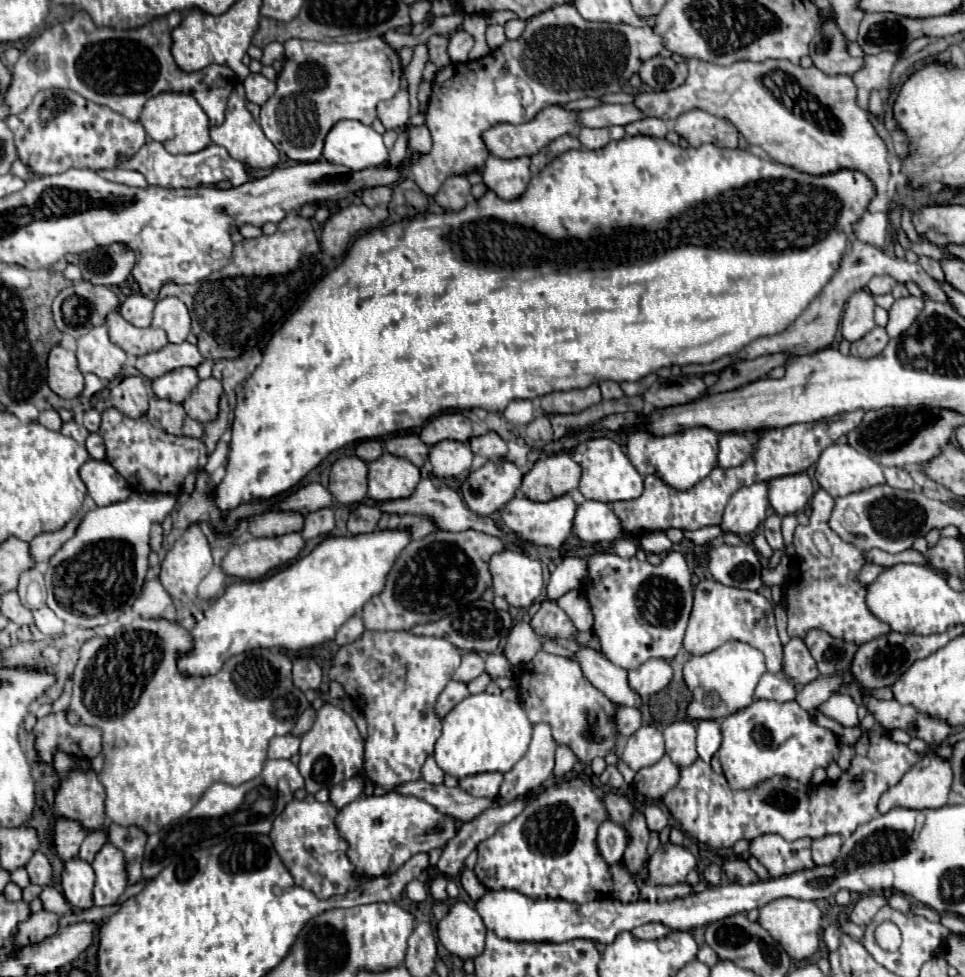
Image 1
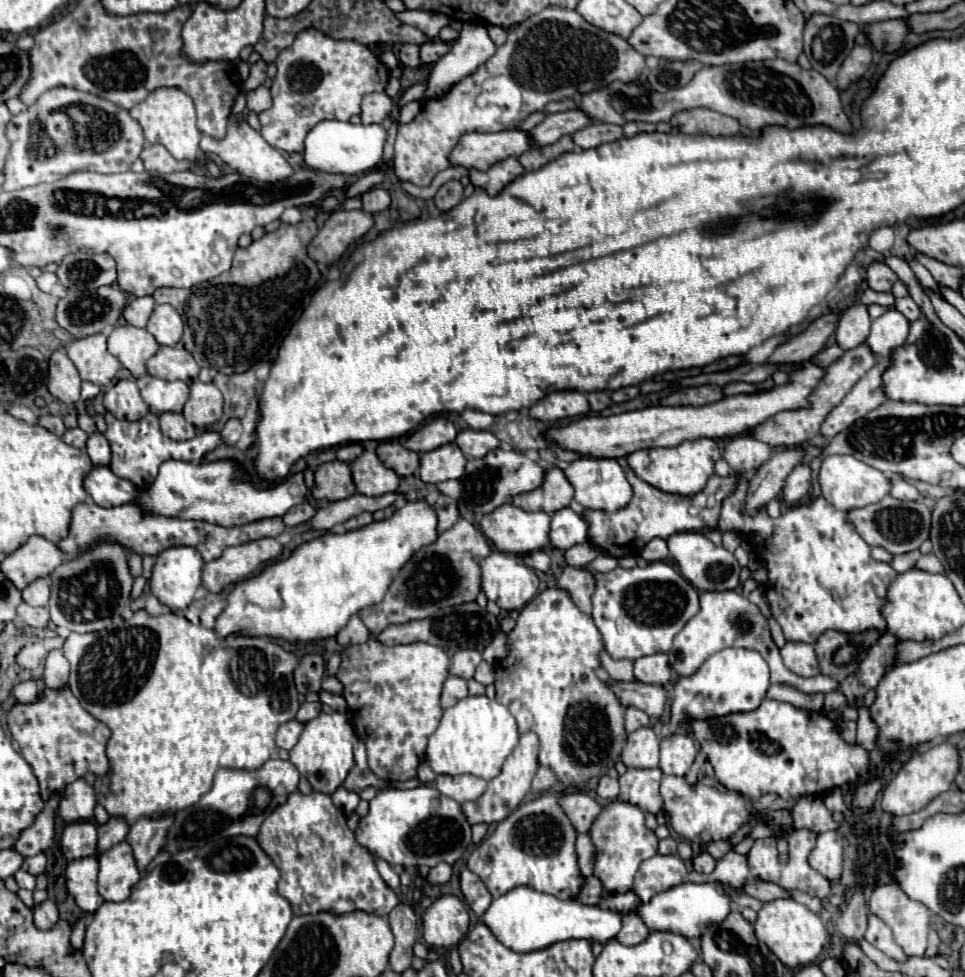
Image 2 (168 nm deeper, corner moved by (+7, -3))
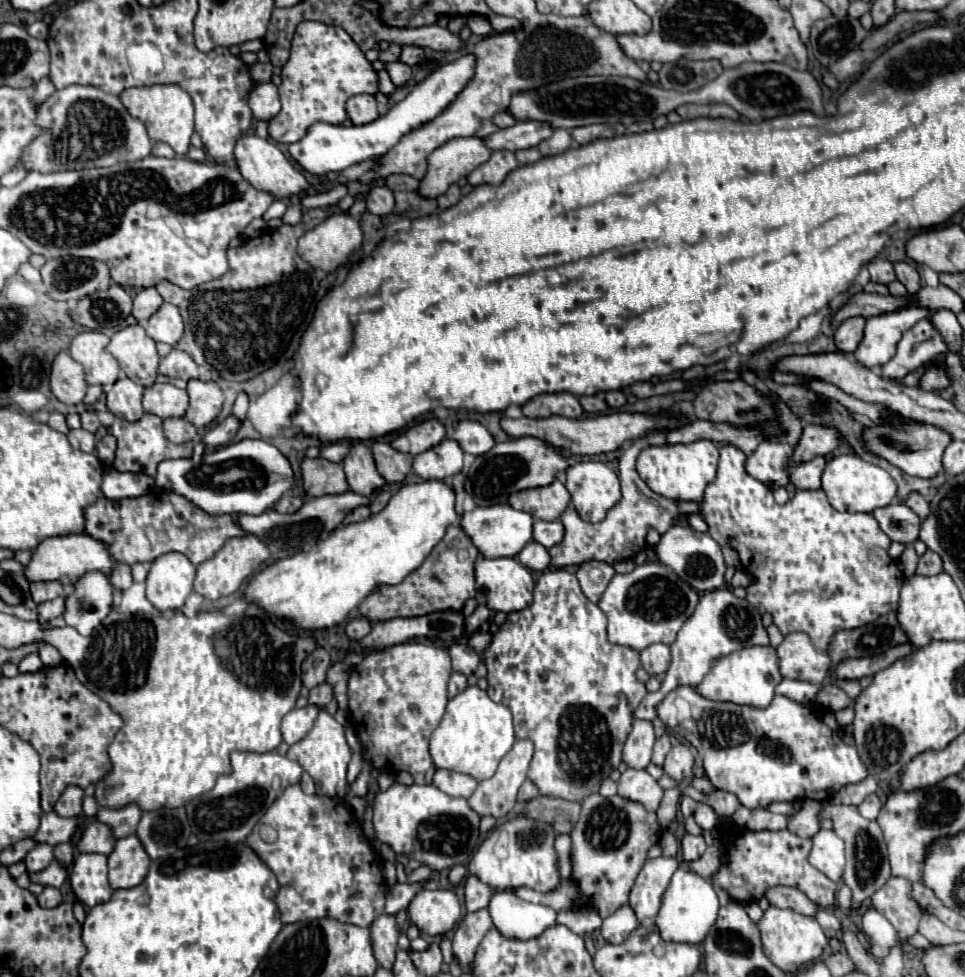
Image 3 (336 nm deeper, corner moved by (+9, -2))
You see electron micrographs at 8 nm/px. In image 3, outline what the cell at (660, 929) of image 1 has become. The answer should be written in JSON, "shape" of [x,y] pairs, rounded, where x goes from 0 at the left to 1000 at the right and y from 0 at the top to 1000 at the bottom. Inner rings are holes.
{"shape":[[[652,926],[641,928],[637,934],[625,941],[623,957],[631,965],[646,965],[658,951],[662,949],[662,941]]]}

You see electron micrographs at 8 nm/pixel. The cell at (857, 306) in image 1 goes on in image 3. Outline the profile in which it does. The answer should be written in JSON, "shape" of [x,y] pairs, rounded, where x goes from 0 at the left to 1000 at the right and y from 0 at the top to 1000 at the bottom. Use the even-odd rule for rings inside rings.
{"shape":[[[882,324],[882,327],[874,329],[869,333],[869,337],[865,339],[867,357],[876,359],[876,361],[884,361],[894,347],[894,335],[896,335],[894,324]]]}

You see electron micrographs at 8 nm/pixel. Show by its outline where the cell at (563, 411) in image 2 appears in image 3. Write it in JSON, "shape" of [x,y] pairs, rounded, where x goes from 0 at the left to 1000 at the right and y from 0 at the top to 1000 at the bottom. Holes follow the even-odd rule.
{"shape":[[[567,402],[567,404],[556,404],[548,412],[544,412],[542,425],[544,427],[567,427],[567,425],[602,427],[604,417],[600,408],[592,402]]]}

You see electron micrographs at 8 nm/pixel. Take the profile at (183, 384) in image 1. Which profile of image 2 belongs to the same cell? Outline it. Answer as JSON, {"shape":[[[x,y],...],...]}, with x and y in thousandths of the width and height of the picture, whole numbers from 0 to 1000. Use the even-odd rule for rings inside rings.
{"shape":[[[156,387],[146,397],[146,405],[161,424],[188,422],[190,414],[196,407],[196,395],[188,389],[175,391],[175,389],[167,389],[167,387]]]}

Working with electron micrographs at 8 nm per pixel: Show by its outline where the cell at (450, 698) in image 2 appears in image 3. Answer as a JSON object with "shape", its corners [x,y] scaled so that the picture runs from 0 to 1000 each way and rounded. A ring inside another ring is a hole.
{"shape":[[[469,689],[465,695],[465,715],[469,715],[472,711],[480,709],[484,705],[484,695],[480,689]]]}

